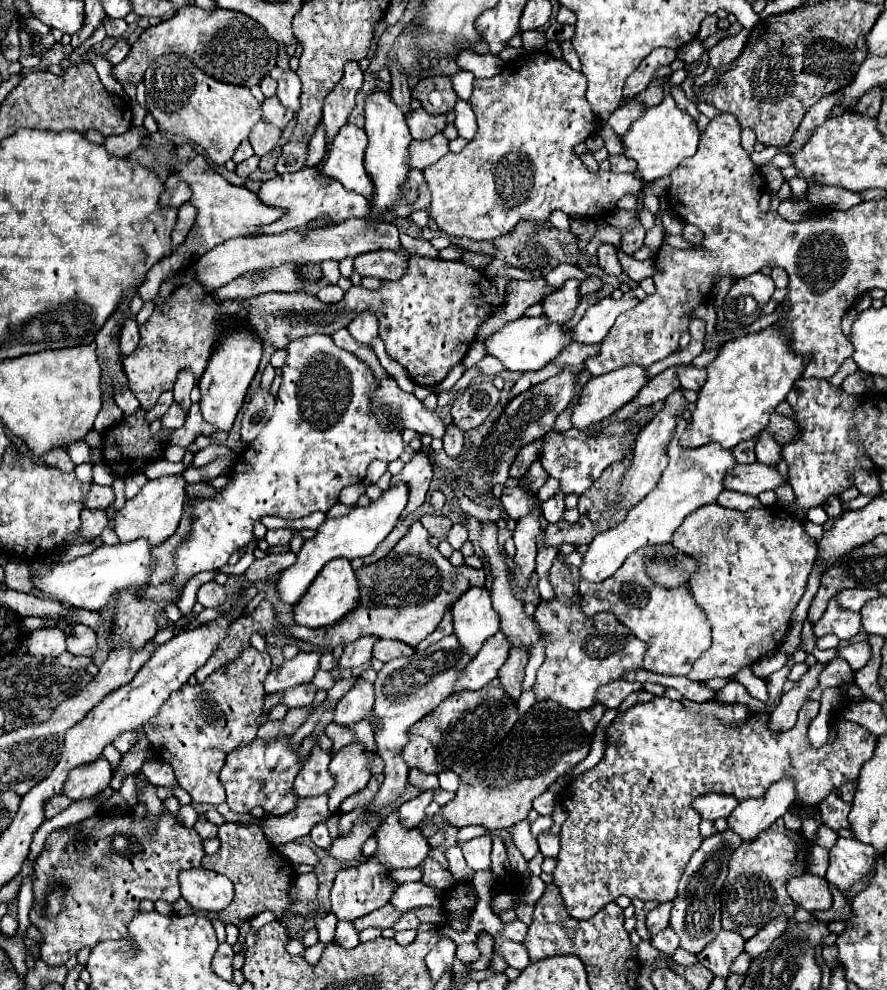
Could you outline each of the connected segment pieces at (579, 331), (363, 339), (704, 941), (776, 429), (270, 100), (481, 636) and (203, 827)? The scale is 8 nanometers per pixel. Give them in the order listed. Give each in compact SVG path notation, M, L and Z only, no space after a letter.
M633 287L629 293L623 293L623 297L617 301L613 297L599 299L595 305L591 305L583 319L575 325L575 341L581 343L601 343L609 329L613 327L615 319L635 307L639 301L643 301L647 295L641 287Z
M365 311L349 323L347 331L351 333L351 337L355 337L355 341L359 341L359 345L371 347L371 339L379 335L377 333L377 317L373 313Z
M727 827L725 831L703 839L701 847L693 853L691 861L685 867L685 873L679 881L677 897L673 899L671 929L679 935L681 947L693 955L699 955L705 949L705 945L709 945L721 931L719 895L721 895L721 887L727 877L727 861L741 843L743 843L741 837Z
M779 413L771 415L769 427L773 429L773 433L775 433L777 441L781 441L781 445L791 443L799 435L799 425L795 425L793 419L787 419L787 417L779 415Z
M267 97L261 105L261 117L269 123L273 123L275 127L285 127L289 121L291 121L291 111L289 109L283 109L281 101L277 97Z
M471 587L453 605L455 635L463 649L475 657L485 639L499 631L499 615L491 607L491 593L487 587Z
M201 817L201 819L197 819L195 829L197 829L197 833L199 833L203 839L213 839L213 837L217 837L217 827L215 827L213 823L205 821L203 817Z

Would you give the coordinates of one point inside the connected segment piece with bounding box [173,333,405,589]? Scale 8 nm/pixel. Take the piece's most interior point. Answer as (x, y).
(321, 437)

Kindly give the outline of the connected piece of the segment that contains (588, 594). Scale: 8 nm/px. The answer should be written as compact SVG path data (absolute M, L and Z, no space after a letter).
M661 545L643 547L631 553L625 565L619 567L611 577L607 577L607 581L601 583L581 581L579 593L583 595L585 601L583 611L585 615L611 611L625 627L633 631L635 637L647 641L649 649L643 659L643 667L647 671L661 675L689 675L693 663L701 657L703 651L711 647L711 623L691 597L687 585L665 589L647 575L647 561L655 559L659 551Z

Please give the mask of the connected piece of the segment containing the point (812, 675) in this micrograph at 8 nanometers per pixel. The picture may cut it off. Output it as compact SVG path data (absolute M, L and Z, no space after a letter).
M815 663L809 667L809 671L795 683L795 687L791 691L787 691L779 705L771 711L771 721L769 721L769 727L773 731L787 731L795 725L797 721L797 713L803 705L803 701L807 701L809 693L817 687L819 683L819 673L825 669L825 663Z

